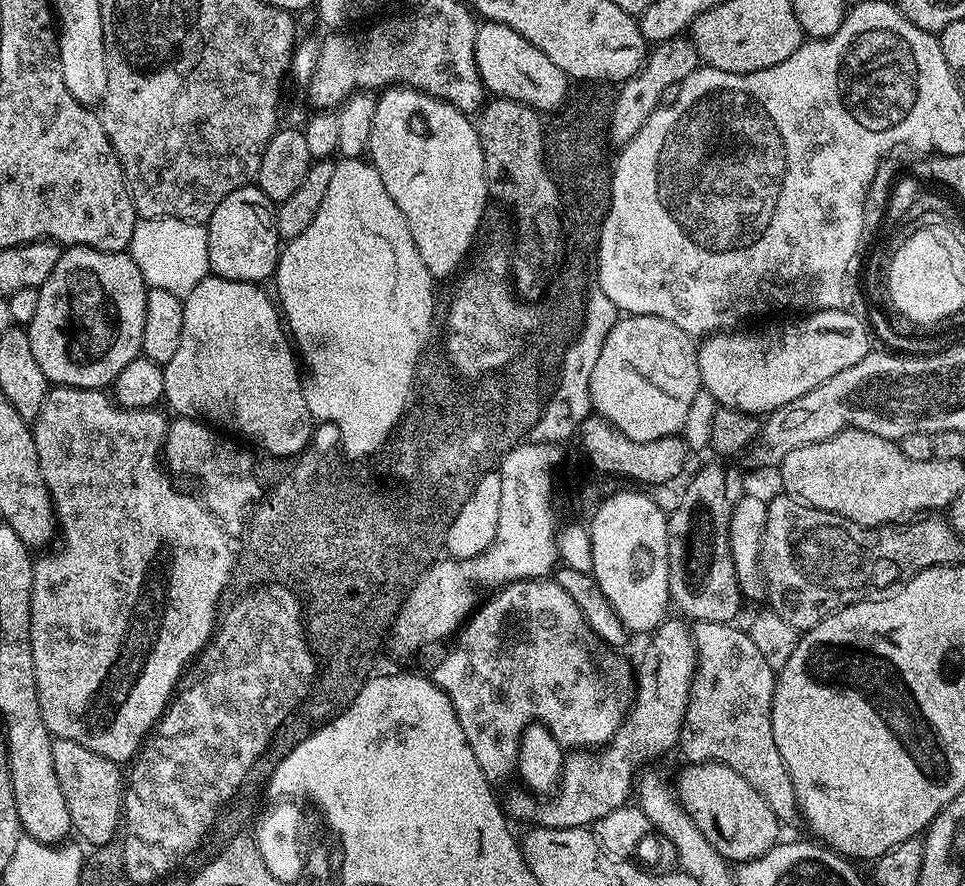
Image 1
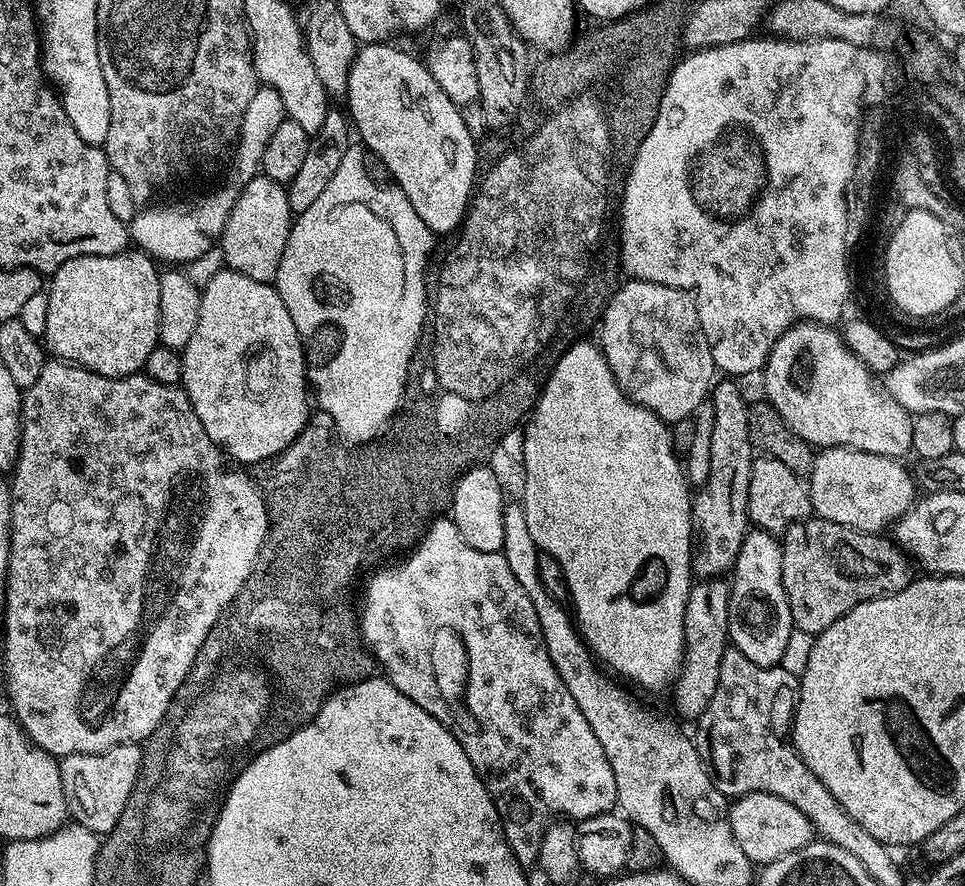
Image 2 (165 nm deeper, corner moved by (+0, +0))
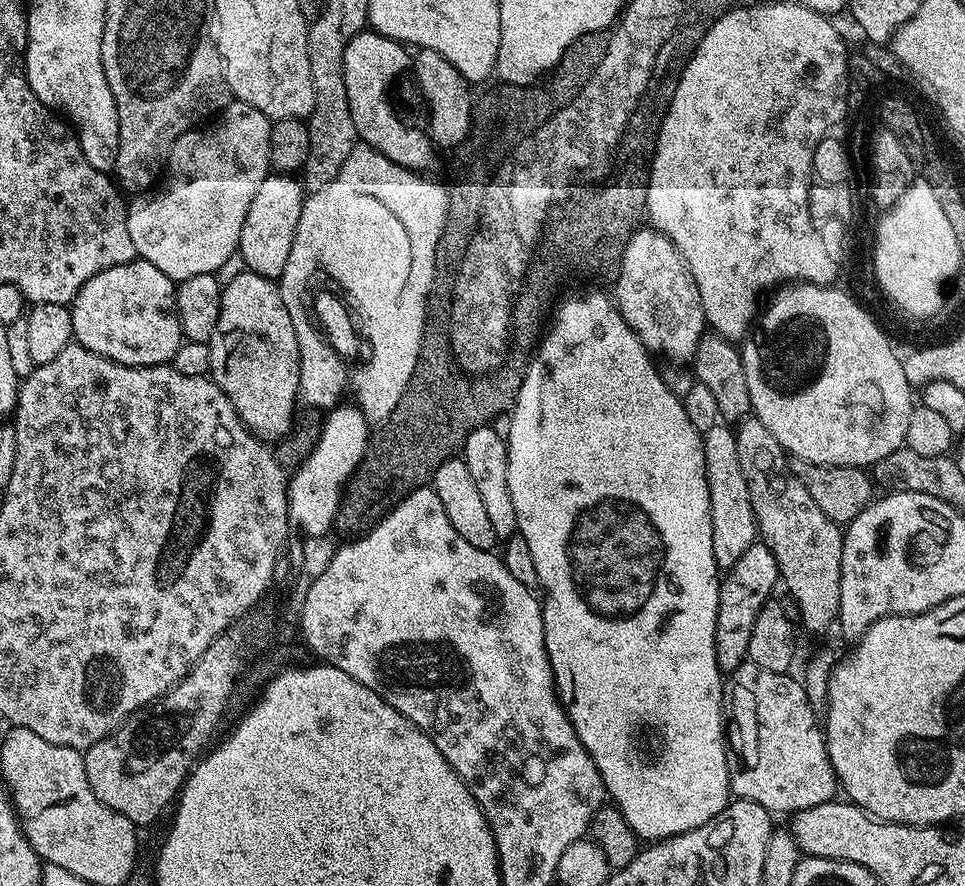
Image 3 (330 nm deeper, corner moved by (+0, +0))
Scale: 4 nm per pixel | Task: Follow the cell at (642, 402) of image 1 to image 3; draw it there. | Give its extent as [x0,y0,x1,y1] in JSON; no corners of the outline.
[614,226,706,364]

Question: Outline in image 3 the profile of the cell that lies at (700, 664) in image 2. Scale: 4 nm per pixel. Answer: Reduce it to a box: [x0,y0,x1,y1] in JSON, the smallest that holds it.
[716,543,781,674]

